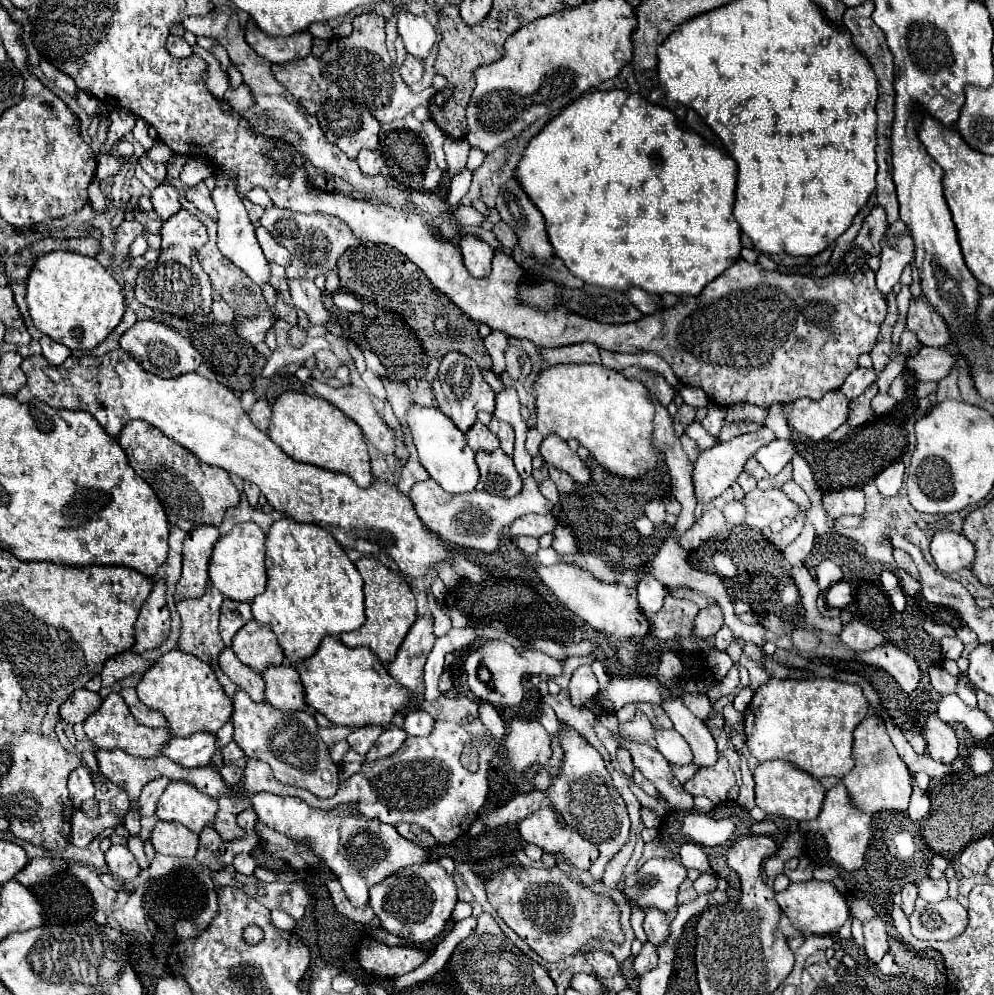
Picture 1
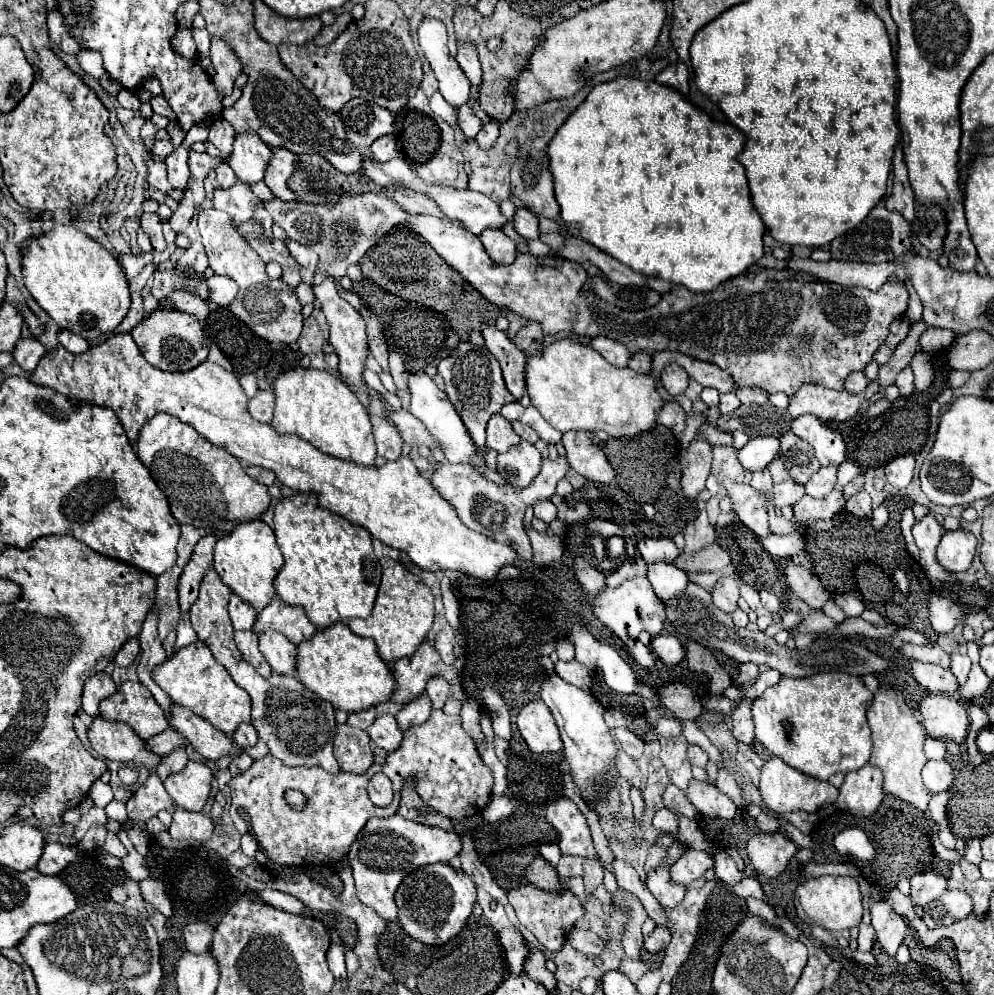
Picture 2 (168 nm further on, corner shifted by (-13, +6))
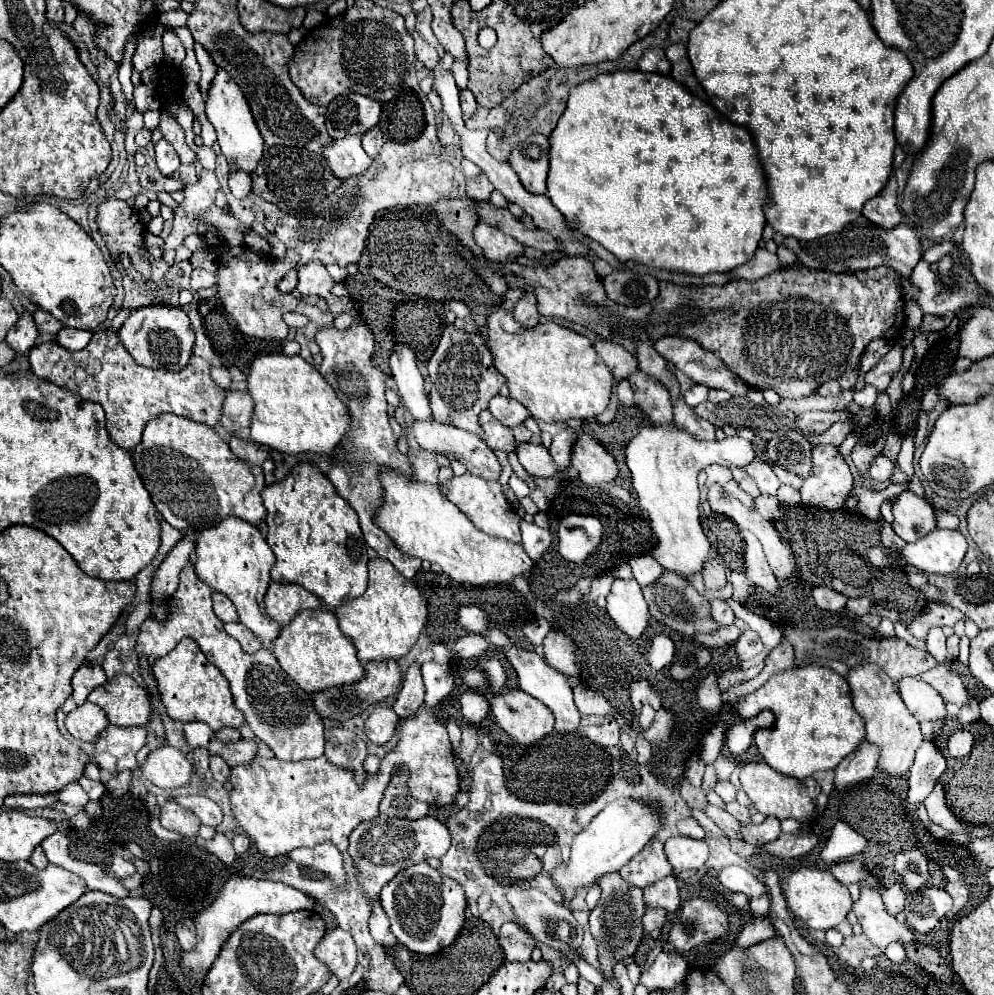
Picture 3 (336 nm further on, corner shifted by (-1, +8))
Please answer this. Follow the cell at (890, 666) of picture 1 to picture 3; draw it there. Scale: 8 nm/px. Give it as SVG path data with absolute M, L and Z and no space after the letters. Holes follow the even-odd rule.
M938 664L932 670L920 674L920 680L934 686L942 694L944 702L954 702L958 706L964 706L970 700L961 678L944 664Z

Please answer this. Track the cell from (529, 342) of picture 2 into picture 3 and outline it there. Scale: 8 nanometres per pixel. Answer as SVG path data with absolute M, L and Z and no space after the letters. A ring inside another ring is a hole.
M526 294L526 296L520 298L520 302L514 308L514 318L524 328L534 328L538 324L540 316L538 316L538 310L536 310L536 298L532 294Z

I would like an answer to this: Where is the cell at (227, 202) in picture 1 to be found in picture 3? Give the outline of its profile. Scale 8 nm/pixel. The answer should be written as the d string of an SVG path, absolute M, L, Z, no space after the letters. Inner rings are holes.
M218 70L210 90L208 90L208 98L206 98L206 116L210 120L210 124L216 128L218 134L218 144L222 148L222 154L226 156L228 164L234 164L238 170L252 174L252 170L256 170L256 166L260 164L262 158L262 150L264 150L264 140L256 128L256 122L250 114L248 102L242 94L242 90L238 88L238 84L226 74L226 70Z

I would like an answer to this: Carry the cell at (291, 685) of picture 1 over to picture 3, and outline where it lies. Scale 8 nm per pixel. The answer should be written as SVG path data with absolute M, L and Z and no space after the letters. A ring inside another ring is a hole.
M228 516L220 524L200 532L196 540L196 554L192 558L196 574L214 590L226 594L238 610L238 620L260 638L262 648L270 648L276 636L280 634L280 626L268 618L264 610L264 594L270 586L270 570L274 566L274 552L262 538L260 530L248 524L242 518Z

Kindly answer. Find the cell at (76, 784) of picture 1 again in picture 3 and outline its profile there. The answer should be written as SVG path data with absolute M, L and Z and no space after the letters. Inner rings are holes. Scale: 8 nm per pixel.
M86 776L82 778L82 788L88 792L88 796L90 796L92 800L100 800L106 792L106 788L102 782L94 782L94 780L86 778Z

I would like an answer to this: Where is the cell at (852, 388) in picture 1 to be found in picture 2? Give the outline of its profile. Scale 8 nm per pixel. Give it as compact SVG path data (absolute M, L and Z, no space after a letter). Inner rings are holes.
M854 372L854 374L848 376L848 380L844 382L844 390L846 390L846 392L852 392L852 394L862 392L866 386L868 386L868 378L864 376L864 372Z

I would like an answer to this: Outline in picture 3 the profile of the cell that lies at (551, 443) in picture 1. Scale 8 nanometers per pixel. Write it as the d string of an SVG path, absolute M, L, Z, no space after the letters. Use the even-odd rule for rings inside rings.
M584 432L576 434L570 466L578 470L580 480L588 486L610 482L618 474L614 458L592 436Z

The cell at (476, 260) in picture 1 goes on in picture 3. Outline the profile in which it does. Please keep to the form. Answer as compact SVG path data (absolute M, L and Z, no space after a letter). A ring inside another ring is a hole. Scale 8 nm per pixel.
M476 224L474 240L482 248L484 256L494 262L510 262L516 256L520 256L524 250L524 246L520 242L516 242L512 236L500 232L488 224Z

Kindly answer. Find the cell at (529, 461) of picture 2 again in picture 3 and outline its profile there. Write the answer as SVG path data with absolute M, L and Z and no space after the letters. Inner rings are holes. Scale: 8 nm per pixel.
M516 444L514 448L516 456L518 456L518 462L526 468L528 474L532 476L538 476L538 478L552 478L556 472L562 472L564 478L576 478L578 472L570 466L570 468L564 468L560 470L554 462L552 462L552 456L548 454L548 450L542 446L542 444Z

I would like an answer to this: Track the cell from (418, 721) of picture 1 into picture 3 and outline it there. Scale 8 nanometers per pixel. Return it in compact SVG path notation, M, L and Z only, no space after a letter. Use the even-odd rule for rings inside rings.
M424 662L420 666L424 686L426 686L426 704L438 706L442 698L446 698L454 688L454 678L446 664L438 662Z

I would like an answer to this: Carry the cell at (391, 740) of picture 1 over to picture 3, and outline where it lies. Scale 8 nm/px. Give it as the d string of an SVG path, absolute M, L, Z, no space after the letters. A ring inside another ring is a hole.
M412 664L404 676L402 688L396 696L396 702L392 706L392 710L400 716L400 718L408 718L412 716L420 706L424 704L424 684L422 684L422 674L420 674L420 666Z

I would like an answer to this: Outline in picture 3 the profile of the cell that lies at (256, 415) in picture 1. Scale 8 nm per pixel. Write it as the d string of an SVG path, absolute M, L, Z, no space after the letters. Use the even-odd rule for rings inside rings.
M228 392L222 408L222 422L220 426L236 436L248 438L250 422L252 422L254 402L252 396L246 392Z

